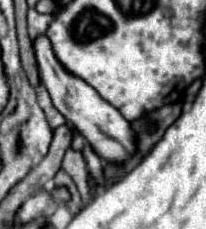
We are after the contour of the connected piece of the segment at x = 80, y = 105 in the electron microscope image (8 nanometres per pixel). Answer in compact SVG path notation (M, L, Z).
M45 33L35 37L33 49L35 49L41 81L43 81L45 89L49 91L57 111L93 145L93 149L97 151L99 157L103 157L105 161L115 161L115 163L129 161L135 155L133 131L131 131L129 121L111 103L107 103L91 85L87 85L83 79L69 73L61 65L61 61L55 57L53 45Z

